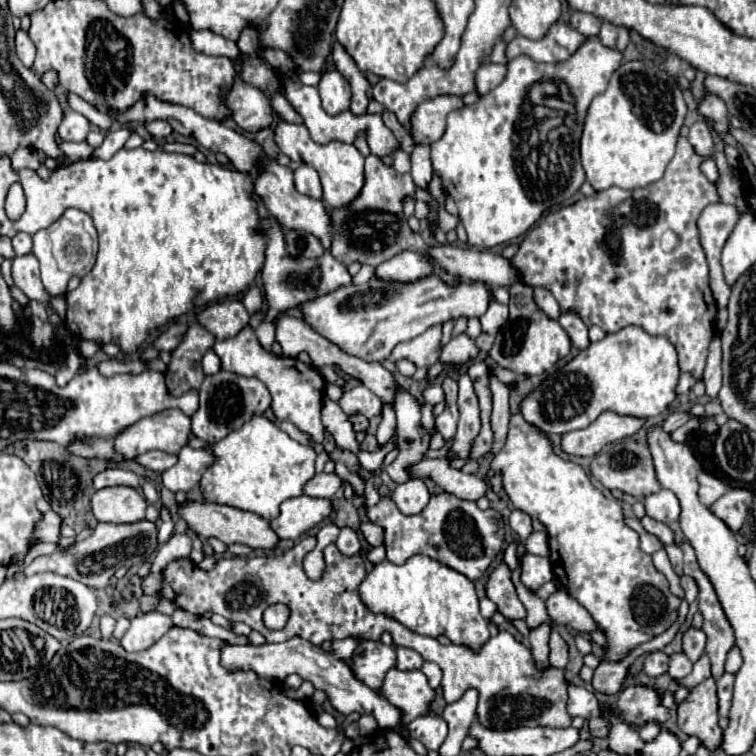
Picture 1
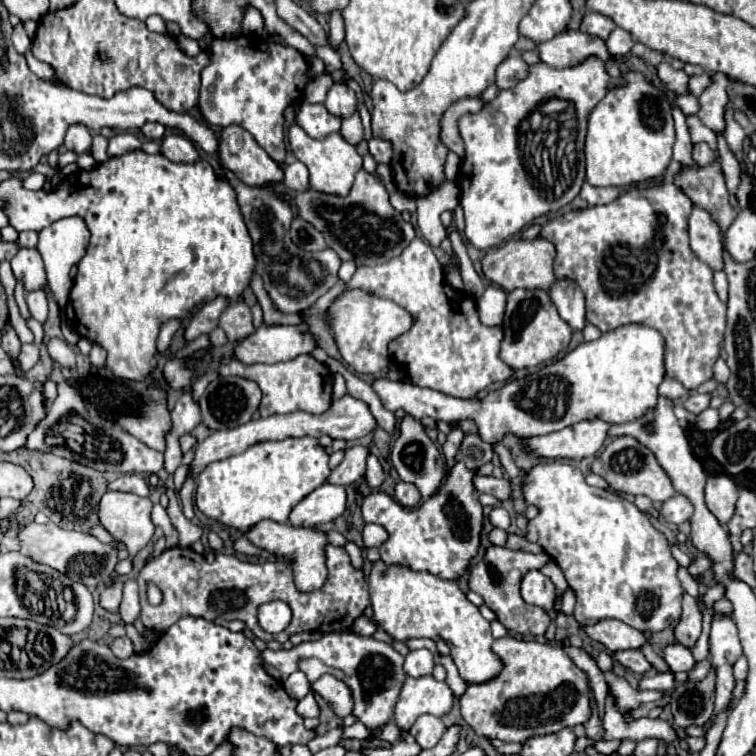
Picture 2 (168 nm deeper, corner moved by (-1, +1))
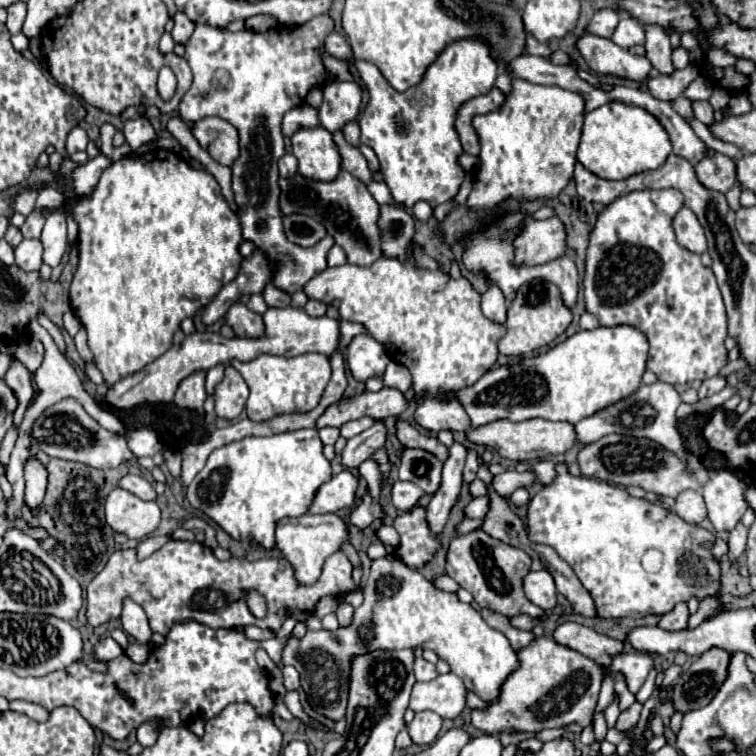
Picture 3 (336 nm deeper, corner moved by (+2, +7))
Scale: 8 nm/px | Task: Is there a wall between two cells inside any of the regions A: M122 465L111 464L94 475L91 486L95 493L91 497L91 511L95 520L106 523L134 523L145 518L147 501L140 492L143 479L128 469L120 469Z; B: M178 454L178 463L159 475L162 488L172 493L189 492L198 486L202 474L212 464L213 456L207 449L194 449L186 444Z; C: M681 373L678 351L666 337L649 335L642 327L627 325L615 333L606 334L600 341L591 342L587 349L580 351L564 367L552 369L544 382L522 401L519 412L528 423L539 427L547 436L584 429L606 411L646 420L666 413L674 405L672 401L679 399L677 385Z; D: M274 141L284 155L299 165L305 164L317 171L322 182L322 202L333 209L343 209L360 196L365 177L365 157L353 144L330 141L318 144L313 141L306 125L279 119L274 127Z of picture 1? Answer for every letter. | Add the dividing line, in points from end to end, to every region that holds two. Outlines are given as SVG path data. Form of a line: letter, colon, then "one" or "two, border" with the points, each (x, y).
A: two, border (95, 490), (104, 486), (118, 484), (133, 486), (139, 490)
B: one
C: one
D: one

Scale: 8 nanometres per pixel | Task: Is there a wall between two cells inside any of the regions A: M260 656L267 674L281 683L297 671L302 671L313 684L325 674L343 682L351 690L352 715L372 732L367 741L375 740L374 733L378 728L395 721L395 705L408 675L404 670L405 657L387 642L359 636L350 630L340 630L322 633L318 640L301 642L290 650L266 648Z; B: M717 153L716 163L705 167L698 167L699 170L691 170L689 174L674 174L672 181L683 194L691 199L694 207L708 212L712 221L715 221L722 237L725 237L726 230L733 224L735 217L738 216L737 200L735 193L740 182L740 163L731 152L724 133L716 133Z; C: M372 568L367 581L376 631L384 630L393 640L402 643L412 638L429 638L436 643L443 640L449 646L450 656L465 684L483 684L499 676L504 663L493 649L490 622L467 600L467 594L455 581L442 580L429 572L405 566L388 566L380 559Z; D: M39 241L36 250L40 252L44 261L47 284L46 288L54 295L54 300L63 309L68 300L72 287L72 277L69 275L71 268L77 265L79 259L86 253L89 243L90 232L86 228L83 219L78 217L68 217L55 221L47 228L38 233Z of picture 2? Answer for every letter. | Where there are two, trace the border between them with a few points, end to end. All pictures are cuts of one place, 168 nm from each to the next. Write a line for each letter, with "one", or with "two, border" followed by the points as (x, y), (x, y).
A: one
B: two, border (717, 157), (725, 186), (729, 192), (729, 201), (736, 208)
C: one
D: one

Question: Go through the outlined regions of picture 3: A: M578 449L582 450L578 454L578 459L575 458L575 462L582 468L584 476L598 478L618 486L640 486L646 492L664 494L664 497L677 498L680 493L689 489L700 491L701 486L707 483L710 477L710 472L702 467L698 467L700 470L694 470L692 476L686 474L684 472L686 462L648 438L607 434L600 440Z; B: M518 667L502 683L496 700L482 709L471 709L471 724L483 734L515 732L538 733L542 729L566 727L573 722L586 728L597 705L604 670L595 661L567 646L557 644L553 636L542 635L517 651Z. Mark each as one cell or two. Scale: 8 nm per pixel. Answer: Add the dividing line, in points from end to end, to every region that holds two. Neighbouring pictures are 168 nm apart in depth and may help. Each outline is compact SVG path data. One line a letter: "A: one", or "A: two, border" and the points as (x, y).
A: one
B: one

